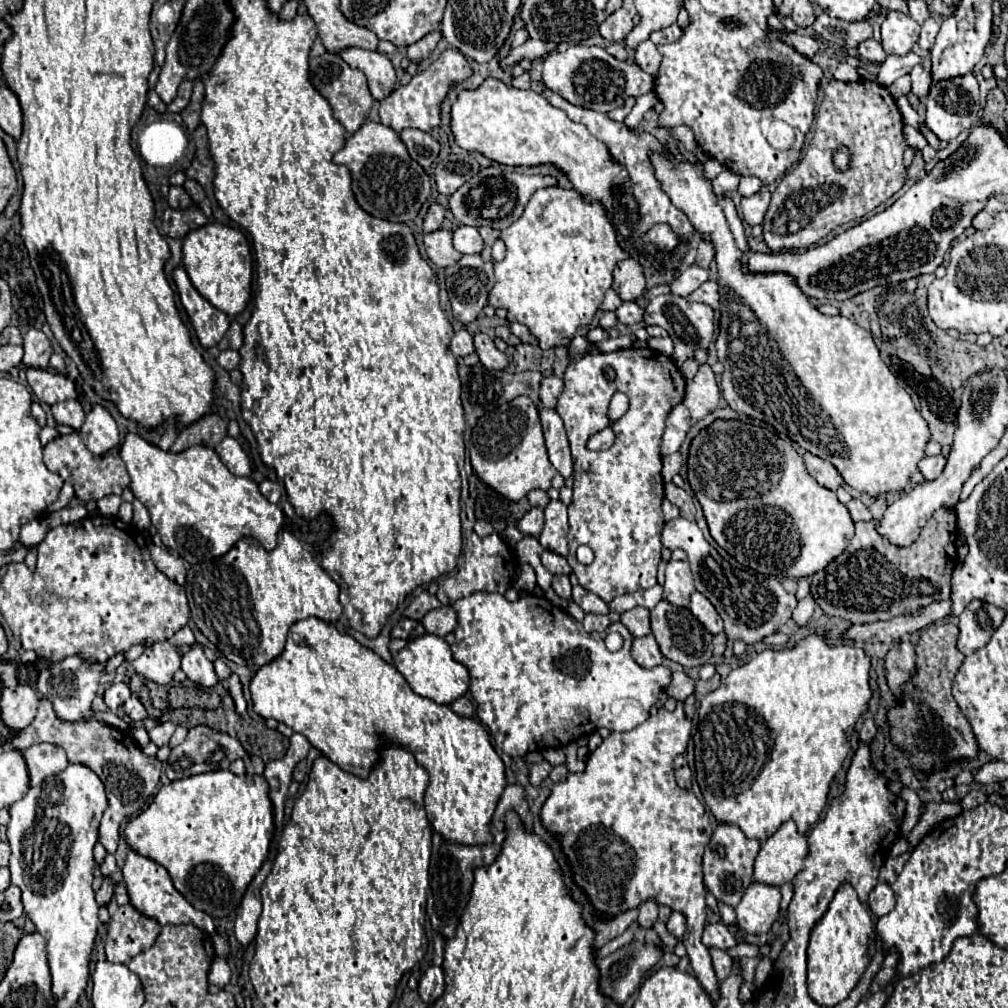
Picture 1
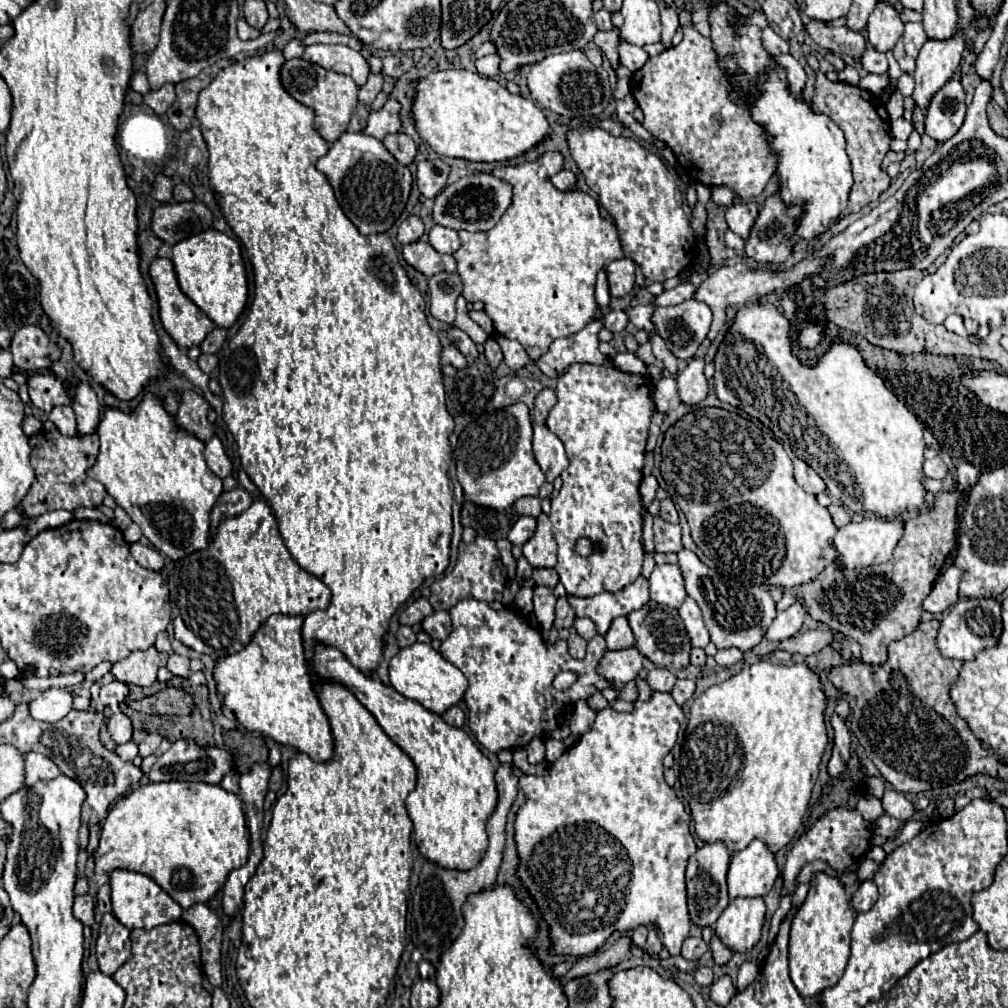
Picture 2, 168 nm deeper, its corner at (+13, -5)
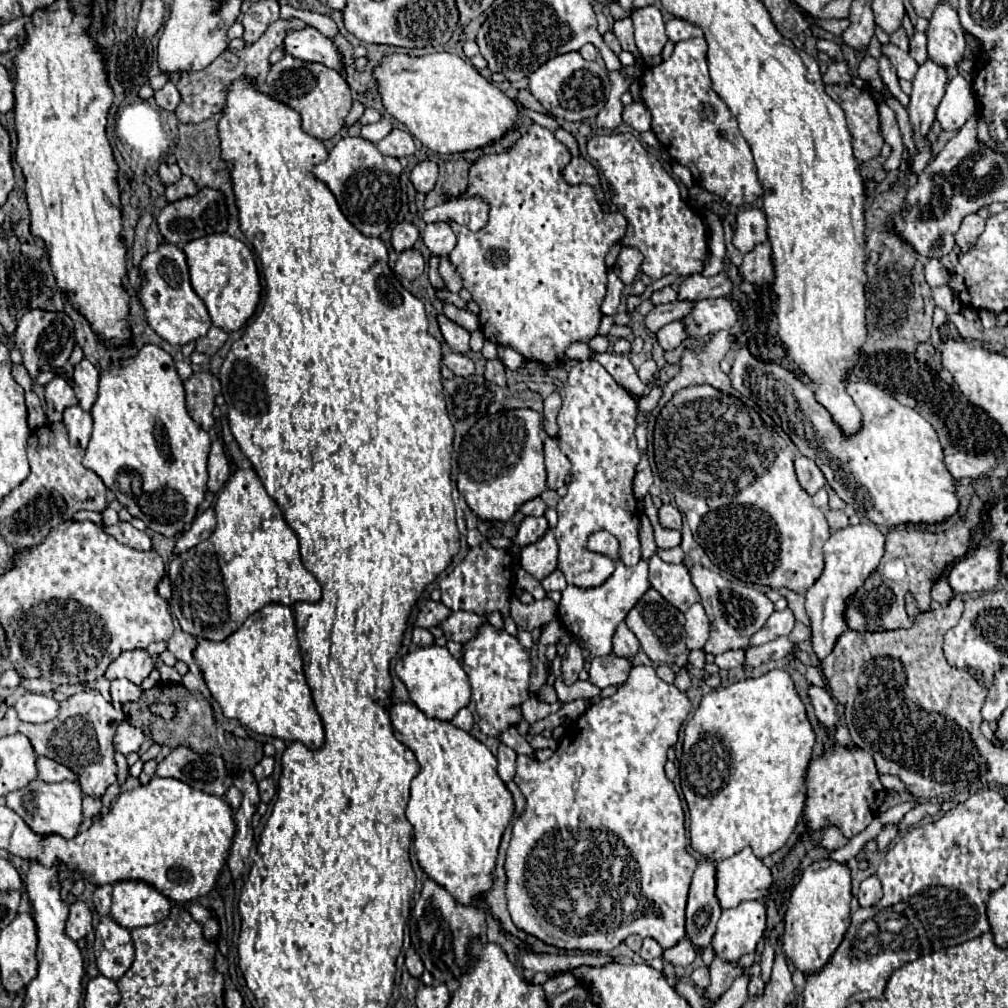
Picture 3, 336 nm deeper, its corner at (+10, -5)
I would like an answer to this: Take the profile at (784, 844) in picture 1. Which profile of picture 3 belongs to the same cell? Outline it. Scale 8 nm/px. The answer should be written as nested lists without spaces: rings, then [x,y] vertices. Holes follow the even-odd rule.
[[[751,847],[717,863],[717,899],[723,909],[769,895],[773,875]]]

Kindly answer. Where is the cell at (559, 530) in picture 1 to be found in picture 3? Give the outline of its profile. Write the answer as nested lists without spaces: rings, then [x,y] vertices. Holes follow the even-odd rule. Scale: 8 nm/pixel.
[[[553,529],[521,549],[521,567],[539,581],[557,569],[557,541]]]

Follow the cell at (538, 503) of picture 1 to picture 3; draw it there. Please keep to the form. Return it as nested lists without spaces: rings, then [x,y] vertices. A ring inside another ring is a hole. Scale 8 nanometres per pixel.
[[[541,497],[531,499],[531,501],[527,501],[527,503],[521,505],[521,513],[523,515],[533,515],[533,517],[541,517],[545,513],[545,509],[547,509],[547,505],[543,503]]]

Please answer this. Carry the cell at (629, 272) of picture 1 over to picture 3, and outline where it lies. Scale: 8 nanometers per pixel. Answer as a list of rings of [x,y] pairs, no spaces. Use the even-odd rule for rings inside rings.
[[[625,245],[621,247],[615,269],[617,269],[617,277],[623,281],[623,285],[631,285],[635,281],[639,267],[641,267],[641,261],[643,261],[643,255],[637,249],[625,247]]]

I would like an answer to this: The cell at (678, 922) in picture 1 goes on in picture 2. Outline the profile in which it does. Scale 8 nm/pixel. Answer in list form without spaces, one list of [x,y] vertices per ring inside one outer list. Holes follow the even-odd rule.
[[[648,931],[648,939],[646,939],[646,945],[644,945],[644,951],[650,953],[650,955],[658,955],[662,949],[662,943],[656,935],[656,931]]]

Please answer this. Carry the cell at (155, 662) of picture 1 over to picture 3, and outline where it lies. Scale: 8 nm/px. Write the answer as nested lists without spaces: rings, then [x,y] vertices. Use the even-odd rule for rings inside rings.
[[[135,649],[135,651],[125,651],[121,653],[107,669],[105,677],[107,679],[129,679],[135,685],[141,685],[149,673],[155,669],[151,655],[145,649]]]

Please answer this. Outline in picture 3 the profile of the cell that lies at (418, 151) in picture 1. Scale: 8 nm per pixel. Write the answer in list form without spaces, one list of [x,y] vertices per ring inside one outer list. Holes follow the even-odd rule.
[[[393,129],[385,139],[381,139],[377,143],[379,151],[383,155],[389,155],[389,157],[397,157],[397,159],[403,159],[403,157],[411,157],[415,153],[415,143],[413,143],[413,137],[407,133],[407,131],[401,131],[401,129]]]

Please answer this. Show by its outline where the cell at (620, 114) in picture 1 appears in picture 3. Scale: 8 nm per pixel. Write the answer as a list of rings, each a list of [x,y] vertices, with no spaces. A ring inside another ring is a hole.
[[[647,5],[641,9],[633,9],[631,19],[635,27],[635,43],[641,55],[645,59],[659,55],[663,51],[663,45],[667,43],[661,11],[655,5]]]

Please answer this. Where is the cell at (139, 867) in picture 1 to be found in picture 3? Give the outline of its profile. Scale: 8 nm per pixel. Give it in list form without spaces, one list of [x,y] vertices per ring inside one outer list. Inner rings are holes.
[[[117,881],[113,885],[111,917],[125,929],[163,921],[171,913],[171,901],[145,881]]]

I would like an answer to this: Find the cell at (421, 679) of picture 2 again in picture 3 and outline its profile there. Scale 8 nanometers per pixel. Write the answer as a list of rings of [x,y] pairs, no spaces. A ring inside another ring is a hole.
[[[437,645],[419,647],[415,651],[409,651],[405,657],[401,657],[395,665],[397,677],[405,683],[411,701],[427,715],[443,721],[451,721],[453,715],[467,707],[471,699],[471,685],[469,677],[463,671],[461,663],[445,649]]]

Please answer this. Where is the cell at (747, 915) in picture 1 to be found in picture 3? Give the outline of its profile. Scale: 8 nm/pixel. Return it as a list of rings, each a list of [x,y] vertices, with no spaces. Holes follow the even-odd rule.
[[[743,901],[735,909],[725,909],[711,947],[723,961],[737,963],[745,953],[753,953],[767,923],[763,901]]]

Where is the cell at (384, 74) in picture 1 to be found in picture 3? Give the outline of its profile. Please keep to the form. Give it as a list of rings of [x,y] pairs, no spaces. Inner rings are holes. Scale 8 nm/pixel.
[[[313,27],[287,33],[285,51],[295,59],[323,63],[325,67],[331,67],[335,71],[341,71],[345,67],[345,57],[341,49]]]

